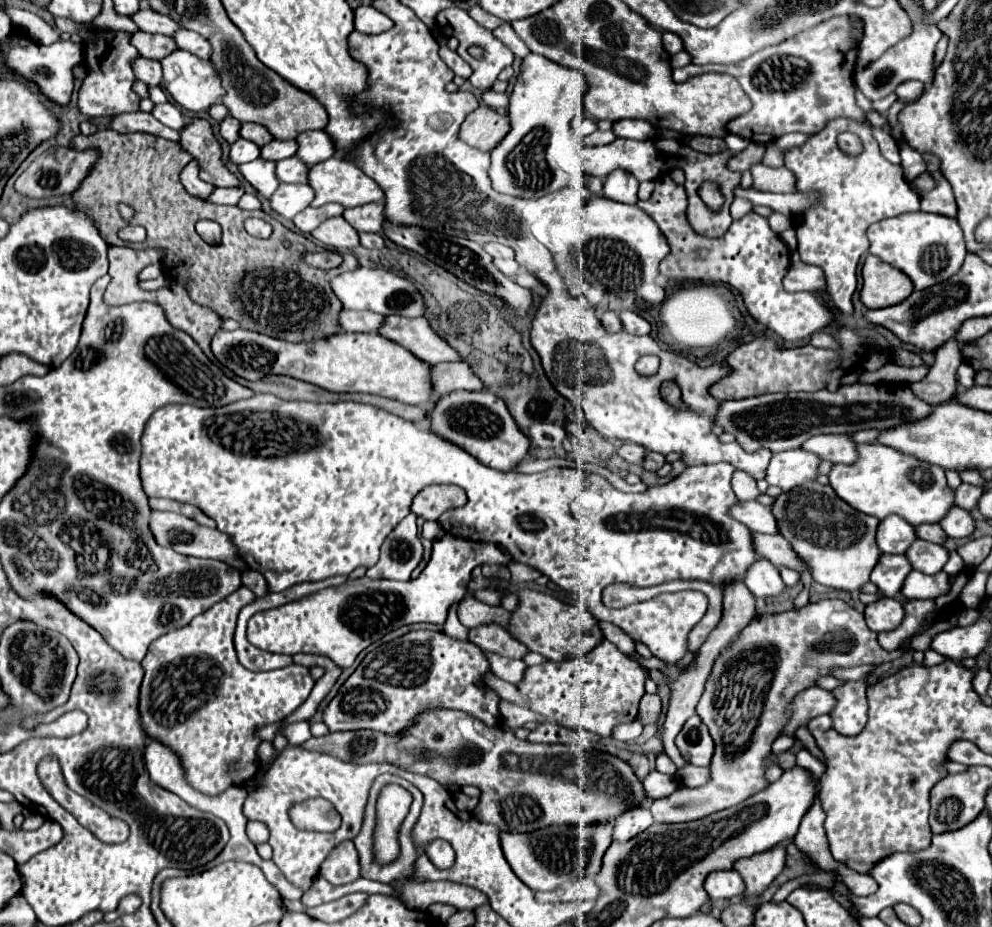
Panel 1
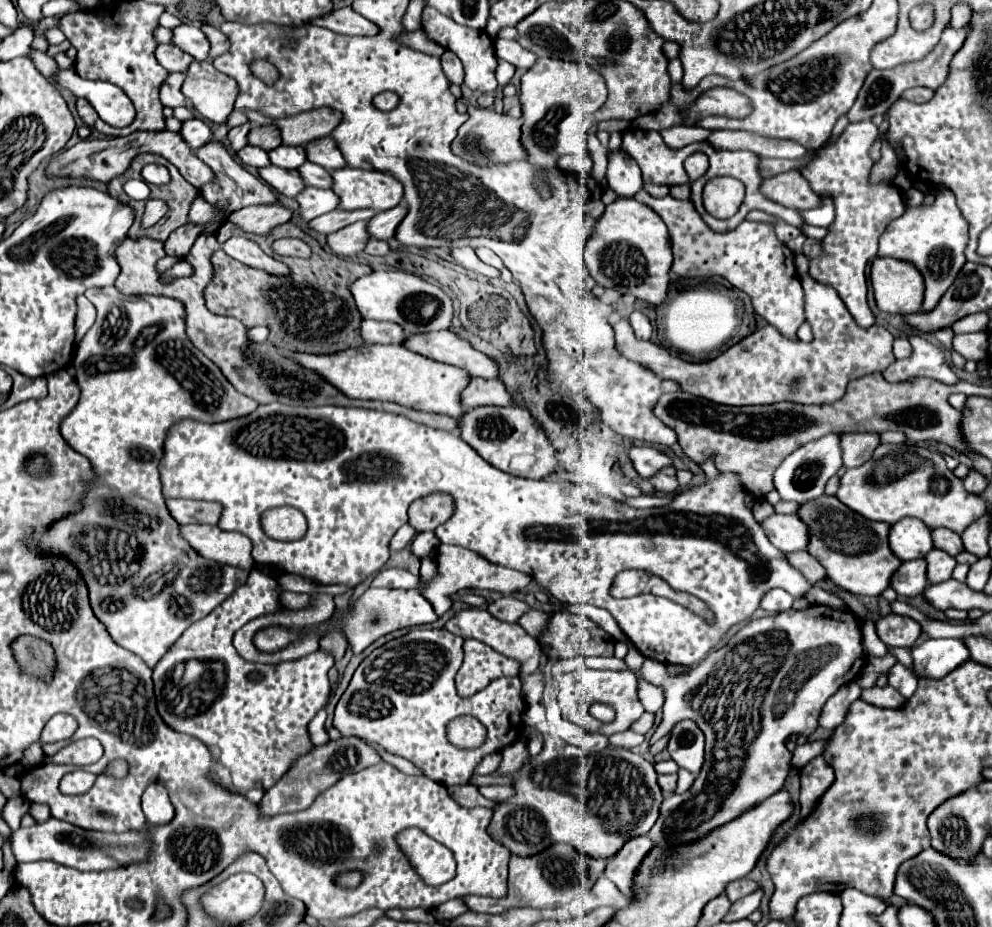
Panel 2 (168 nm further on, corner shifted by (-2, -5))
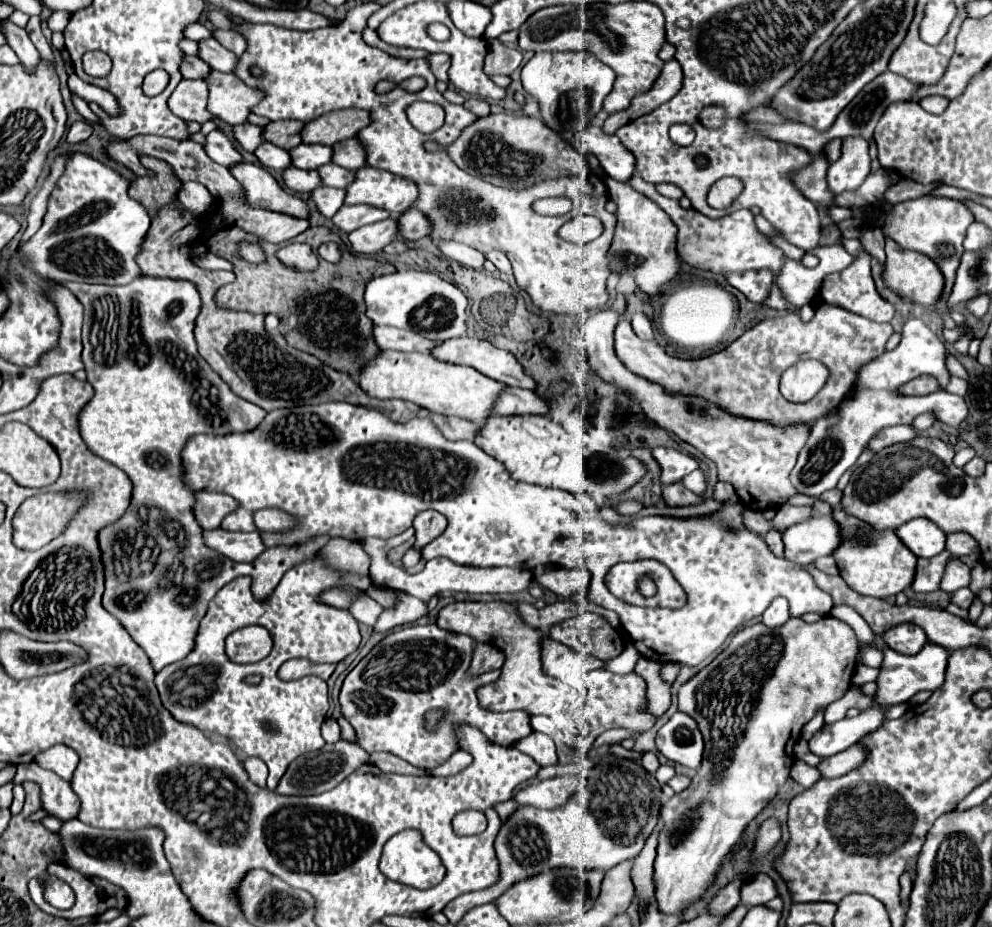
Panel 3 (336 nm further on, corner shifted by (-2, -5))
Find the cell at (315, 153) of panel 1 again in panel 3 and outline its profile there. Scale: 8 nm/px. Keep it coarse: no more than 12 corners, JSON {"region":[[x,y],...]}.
{"region":[[355,138],[333,146],[333,162],[353,170],[367,164]]}

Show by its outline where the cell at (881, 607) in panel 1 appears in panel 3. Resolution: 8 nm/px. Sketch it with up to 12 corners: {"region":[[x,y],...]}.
{"region":[[893,626],[883,640],[895,652],[917,654],[927,636],[919,626]]}

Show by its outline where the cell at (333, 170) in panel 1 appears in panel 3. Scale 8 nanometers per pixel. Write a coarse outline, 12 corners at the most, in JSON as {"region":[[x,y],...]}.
{"region":[[371,166],[357,170],[345,204],[403,214],[413,180]]}

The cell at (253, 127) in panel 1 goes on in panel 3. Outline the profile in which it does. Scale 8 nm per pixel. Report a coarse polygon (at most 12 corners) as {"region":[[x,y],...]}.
{"region":[[269,122],[263,138],[291,150],[301,144],[303,122]]}

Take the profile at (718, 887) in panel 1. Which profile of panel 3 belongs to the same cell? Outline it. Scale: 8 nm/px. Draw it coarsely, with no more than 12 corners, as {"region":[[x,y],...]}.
{"region":[[765,874],[743,882],[741,904],[759,906],[777,896]]}

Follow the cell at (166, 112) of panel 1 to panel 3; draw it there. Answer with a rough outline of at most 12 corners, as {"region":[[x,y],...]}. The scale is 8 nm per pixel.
{"region":[[221,130],[205,134],[203,150],[227,168],[243,160]]}

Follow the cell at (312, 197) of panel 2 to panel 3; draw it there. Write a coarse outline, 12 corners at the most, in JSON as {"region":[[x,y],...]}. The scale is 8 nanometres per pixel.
{"region":[[319,186],[311,192],[317,210],[333,218],[345,190]]}

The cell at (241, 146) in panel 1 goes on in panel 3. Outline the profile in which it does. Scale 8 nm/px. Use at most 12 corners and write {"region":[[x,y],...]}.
{"region":[[263,142],[253,154],[263,166],[285,170],[291,166],[283,148]]}

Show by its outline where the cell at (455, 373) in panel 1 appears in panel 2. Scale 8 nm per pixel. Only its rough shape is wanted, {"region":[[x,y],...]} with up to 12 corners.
{"region":[[471,378],[461,400],[475,406],[513,404],[501,380]]}

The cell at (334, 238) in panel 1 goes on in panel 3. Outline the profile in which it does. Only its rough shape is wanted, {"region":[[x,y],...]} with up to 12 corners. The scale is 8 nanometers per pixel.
{"region":[[397,220],[347,234],[351,252],[377,254],[397,236]]}

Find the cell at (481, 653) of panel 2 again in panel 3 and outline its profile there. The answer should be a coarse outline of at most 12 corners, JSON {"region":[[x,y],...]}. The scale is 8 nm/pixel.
{"region":[[475,644],[469,676],[501,670],[497,646]]}

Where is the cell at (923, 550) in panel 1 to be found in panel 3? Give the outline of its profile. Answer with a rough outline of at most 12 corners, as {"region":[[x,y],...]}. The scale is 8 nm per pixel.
{"region":[[949,558],[941,578],[943,592],[969,584],[969,566]]}

